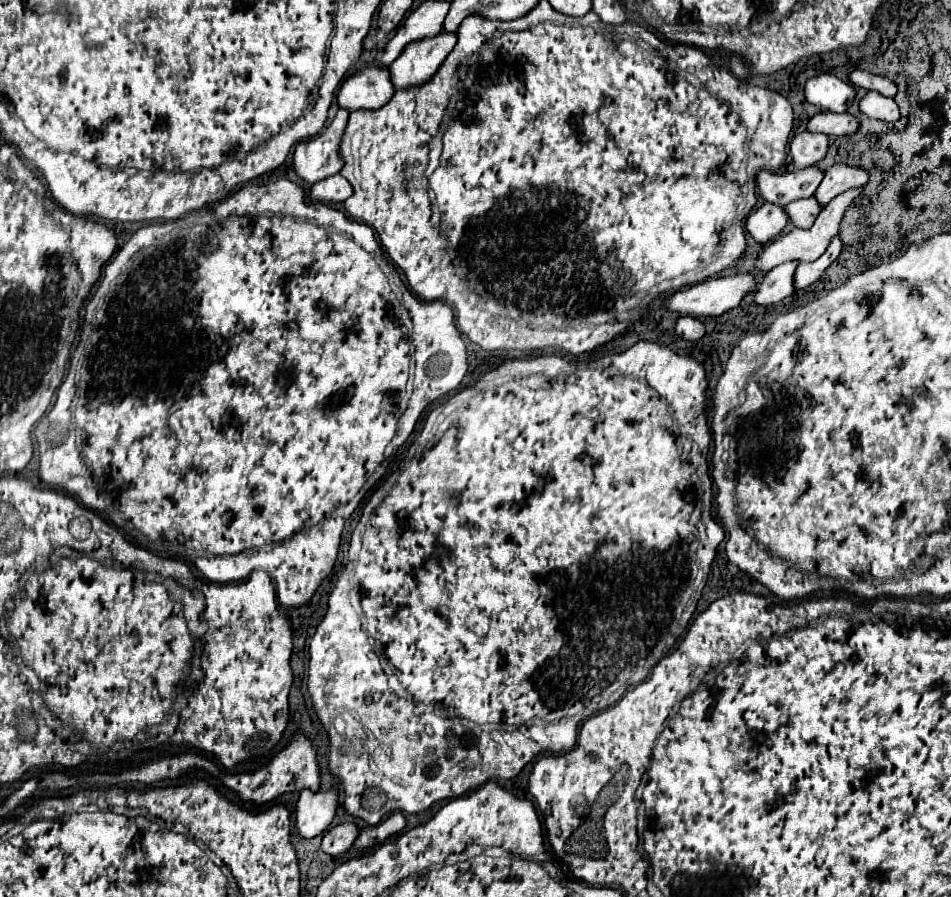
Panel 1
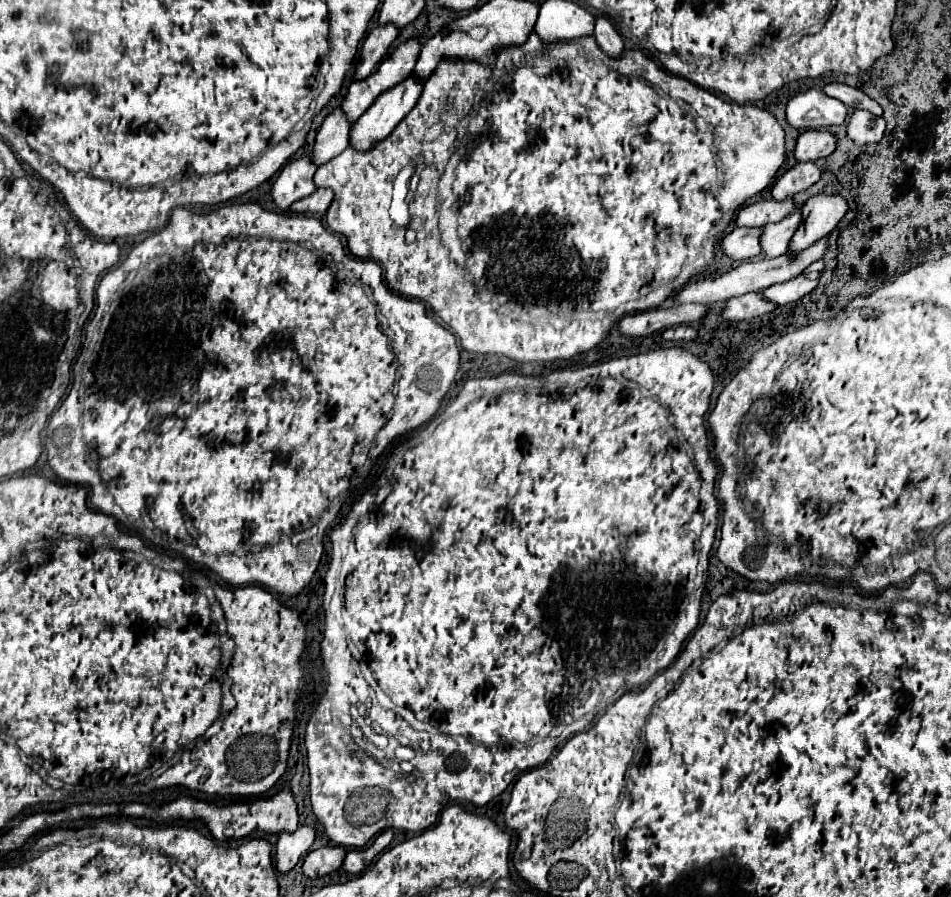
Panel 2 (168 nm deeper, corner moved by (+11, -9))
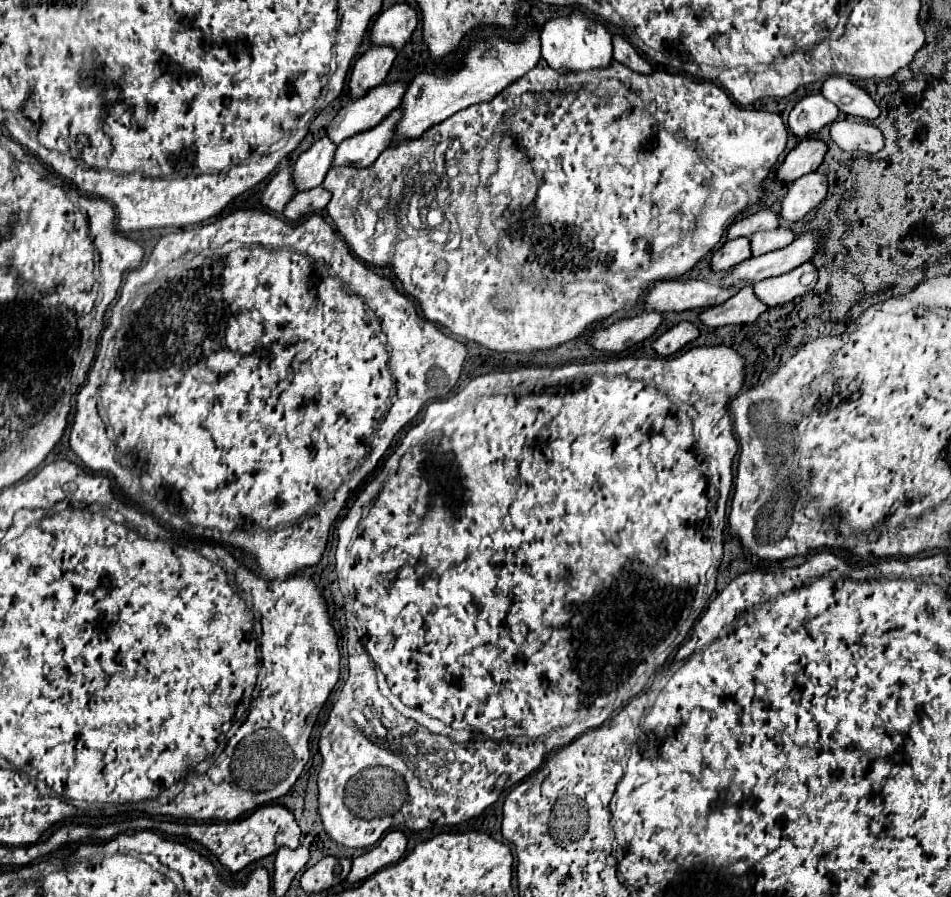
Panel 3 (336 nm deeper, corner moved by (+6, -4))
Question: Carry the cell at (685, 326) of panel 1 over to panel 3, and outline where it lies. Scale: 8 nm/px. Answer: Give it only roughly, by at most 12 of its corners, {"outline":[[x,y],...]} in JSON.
{"outline":[[679,322],[653,342],[659,356],[675,354],[699,336],[695,324]]}

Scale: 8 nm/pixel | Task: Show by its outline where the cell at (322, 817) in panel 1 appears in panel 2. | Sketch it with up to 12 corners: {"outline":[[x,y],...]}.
{"outline":[[300,825],[282,833],[276,845],[276,869],[288,873],[308,853],[314,829]]}

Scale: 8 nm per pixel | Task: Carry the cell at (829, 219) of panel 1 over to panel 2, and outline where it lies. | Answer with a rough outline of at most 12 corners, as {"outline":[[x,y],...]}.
{"outline":[[826,251],[744,261],[686,285],[674,303],[716,303],[790,281]]}

